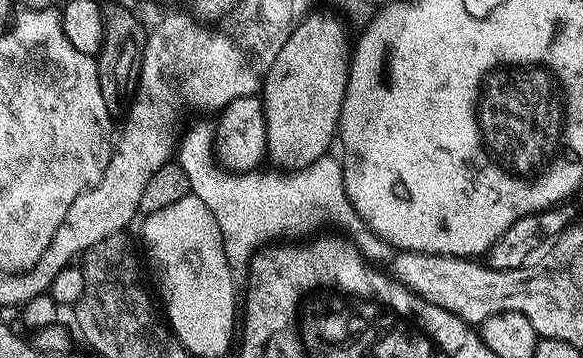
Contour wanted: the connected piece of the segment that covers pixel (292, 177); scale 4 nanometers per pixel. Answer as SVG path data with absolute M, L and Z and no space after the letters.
M196 136L181 141L178 146L178 161L190 180L191 193L199 196L202 204L214 212L214 220L218 220L222 232L228 265L236 272L253 261L252 253L259 246L275 238L304 238L323 226L341 230L345 234L341 235L355 243L369 263L381 264L391 259L393 246L374 233L353 209L344 187L341 159L332 157L331 153L326 153L304 170L264 175L260 172L234 174L215 166L207 137Z

